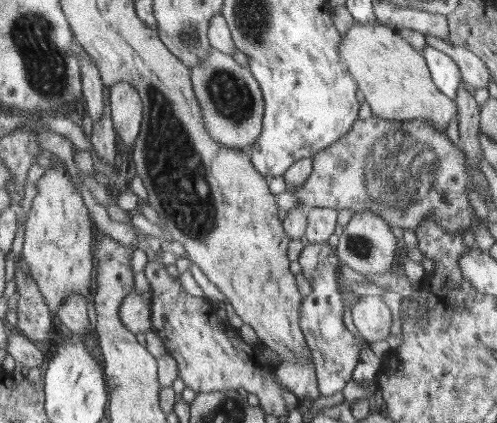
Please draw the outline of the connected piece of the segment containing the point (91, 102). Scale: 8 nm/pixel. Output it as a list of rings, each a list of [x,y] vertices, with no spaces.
[[[79,58],[82,64],[82,92],[86,110],[93,122],[100,122],[104,106],[104,82],[97,66],[87,58]]]

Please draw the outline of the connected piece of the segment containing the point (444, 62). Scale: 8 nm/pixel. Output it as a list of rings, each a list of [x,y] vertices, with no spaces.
[[[427,45],[422,53],[426,64],[429,65],[434,84],[446,96],[454,100],[456,94],[458,94],[460,82],[463,82],[463,76],[460,74],[460,69],[458,69],[456,62],[448,54],[444,54],[444,52],[440,52],[440,50],[432,48],[432,46]]]

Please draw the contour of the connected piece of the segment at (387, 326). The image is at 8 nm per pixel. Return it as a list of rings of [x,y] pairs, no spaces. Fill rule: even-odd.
[[[363,294],[351,310],[353,324],[368,342],[390,336],[393,318],[389,305],[377,294]]]

